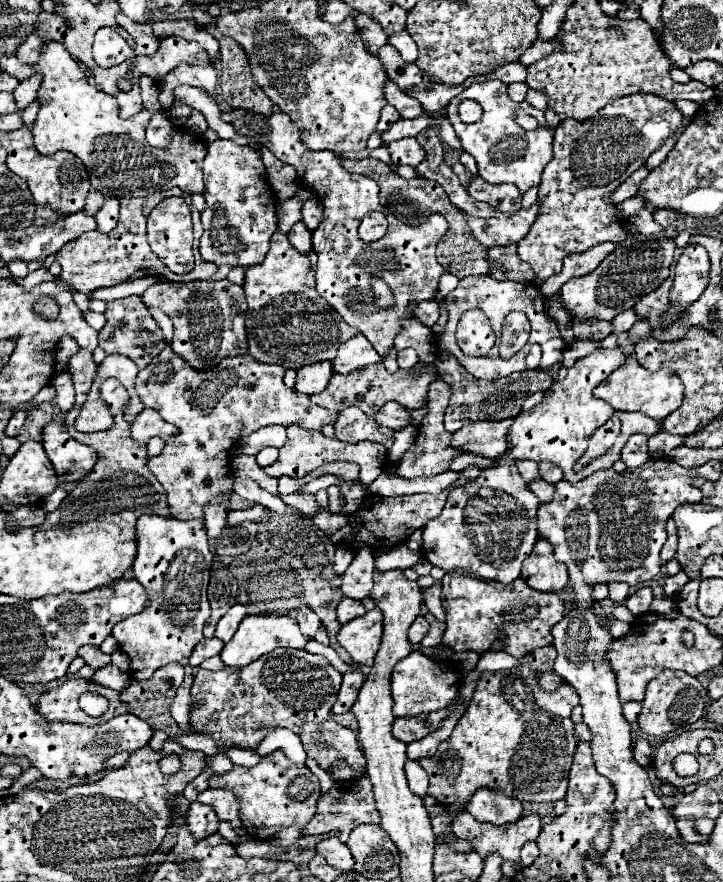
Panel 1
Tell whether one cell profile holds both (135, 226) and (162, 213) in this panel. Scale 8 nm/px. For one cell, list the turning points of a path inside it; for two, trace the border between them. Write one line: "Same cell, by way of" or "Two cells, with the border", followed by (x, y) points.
Two cells, with the border (184, 198), (178, 196), (165, 198), (153, 208), (146, 221), (146, 231), (151, 250), (171, 270)

